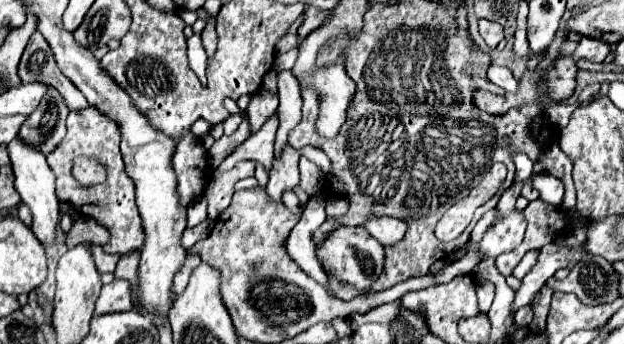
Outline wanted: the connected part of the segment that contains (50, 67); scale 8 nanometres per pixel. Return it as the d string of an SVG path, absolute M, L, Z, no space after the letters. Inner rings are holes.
M33 32L33 36L29 38L29 44L21 56L17 70L23 84L41 82L53 86L55 78L61 74L55 64L55 58L51 56L51 48L39 32Z

